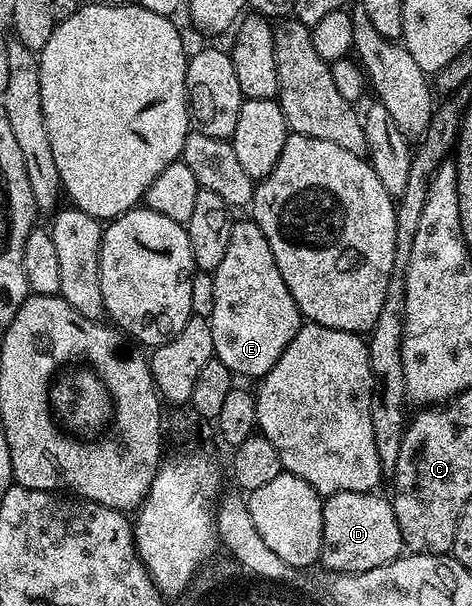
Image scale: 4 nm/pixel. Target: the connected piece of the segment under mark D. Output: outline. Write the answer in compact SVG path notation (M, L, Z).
M339 491L324 498L320 564L326 565L330 574L371 571L402 556L401 532L393 502L388 496L380 497L379 494L377 491Z

